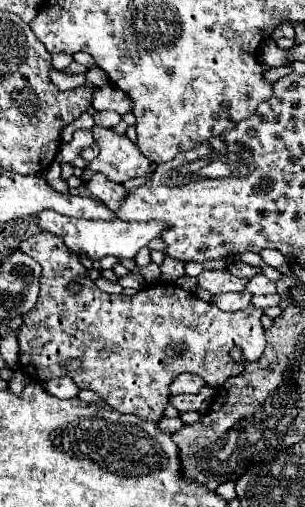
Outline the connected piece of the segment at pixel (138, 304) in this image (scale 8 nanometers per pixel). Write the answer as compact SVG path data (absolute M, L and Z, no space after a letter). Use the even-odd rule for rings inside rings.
M32 235L20 245L20 249L36 259L42 267L38 301L22 317L22 325L16 329L16 339L20 345L20 369L36 383L70 375L80 389L96 391L116 411L132 413L144 421L158 421L168 405L168 387L176 379L176 375L190 371L200 375L208 387L218 389L226 379L244 371L242 363L234 363L230 359L230 347L242 347L246 361L256 361L266 347L264 327L260 323L262 311L252 305L246 307L246 311L240 309L228 313L218 309L214 303L206 303L194 293L180 289L176 283L152 283L142 287L134 297L110 295L96 287L80 259L72 255L72 251L68 251L68 247L64 247L64 243L56 239L56 235ZM70 281L78 281L82 285L82 291L76 295L70 293ZM72 357L84 361L82 369L76 373L64 369L64 361Z

